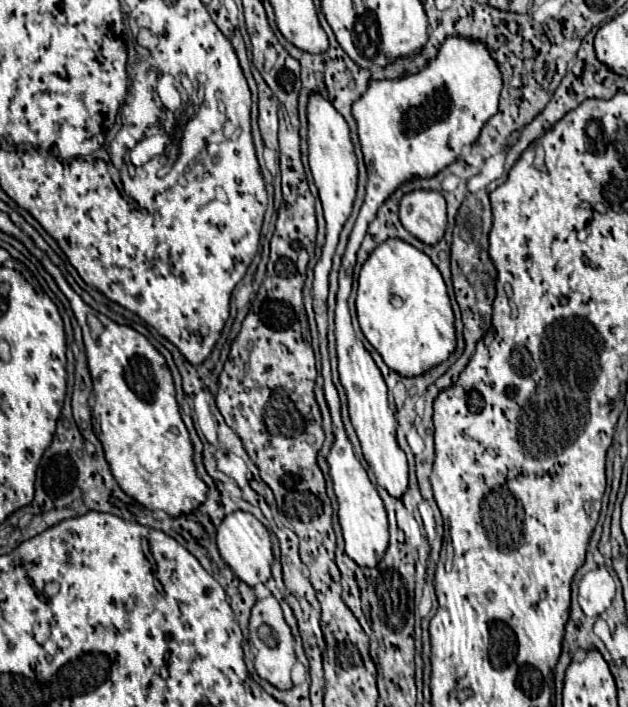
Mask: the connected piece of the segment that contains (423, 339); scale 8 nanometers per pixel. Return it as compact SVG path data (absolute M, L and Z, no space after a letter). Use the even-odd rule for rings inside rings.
M401 238L385 240L365 260L359 274L357 318L385 364L405 376L441 364L455 350L453 310L443 276L425 252ZM393 296L403 300L399 308L391 304Z

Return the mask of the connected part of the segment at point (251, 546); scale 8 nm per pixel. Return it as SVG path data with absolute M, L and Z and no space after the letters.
M237 510L237 512L231 512L229 516L225 516L221 526L217 528L217 548L219 548L221 558L225 560L225 564L247 586L253 588L255 584L269 580L271 562L273 562L271 536L269 536L267 528L253 514Z

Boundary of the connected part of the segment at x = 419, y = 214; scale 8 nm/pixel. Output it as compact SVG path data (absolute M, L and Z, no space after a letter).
M413 190L399 200L399 218L415 238L435 244L443 238L447 224L445 198L437 190Z

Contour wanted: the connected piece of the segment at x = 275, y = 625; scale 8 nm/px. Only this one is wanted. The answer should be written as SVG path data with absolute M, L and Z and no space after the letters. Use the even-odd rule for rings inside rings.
M273 596L261 598L255 602L255 606L251 608L251 618L249 618L249 642L251 646L255 646L257 654L255 654L255 670L261 678L269 680L273 686L277 686L279 690L287 690L291 684L291 668L295 664L295 652L293 652L293 636L291 630L287 626L287 622L283 620L283 612L279 602Z

